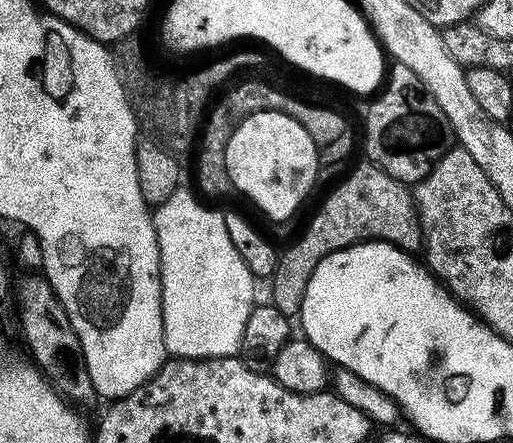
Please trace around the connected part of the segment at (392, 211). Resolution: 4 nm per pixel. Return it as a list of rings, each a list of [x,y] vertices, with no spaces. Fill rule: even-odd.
[[[371,164],[356,166],[332,191],[328,199],[316,210],[308,222],[304,235],[287,251],[281,253],[278,264],[280,271],[270,281],[272,287],[271,305],[277,306],[283,314],[299,315],[299,299],[306,296],[306,284],[322,259],[336,250],[344,250],[358,242],[388,242],[405,252],[416,252],[422,246],[420,219],[416,213],[413,191],[405,183],[392,178],[385,170]]]

